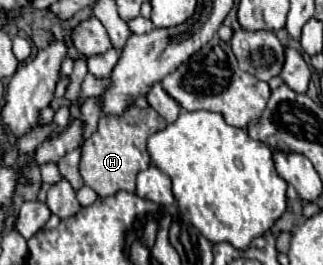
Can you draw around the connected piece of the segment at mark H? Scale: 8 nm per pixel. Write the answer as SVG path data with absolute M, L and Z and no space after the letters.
M127 107L121 115L101 115L97 123L97 131L85 139L81 147L81 163L79 173L87 187L91 187L97 195L107 197L115 195L117 191L135 193L135 177L139 171L149 167L149 153L147 153L147 137L165 129L165 119L153 111L151 107Z

